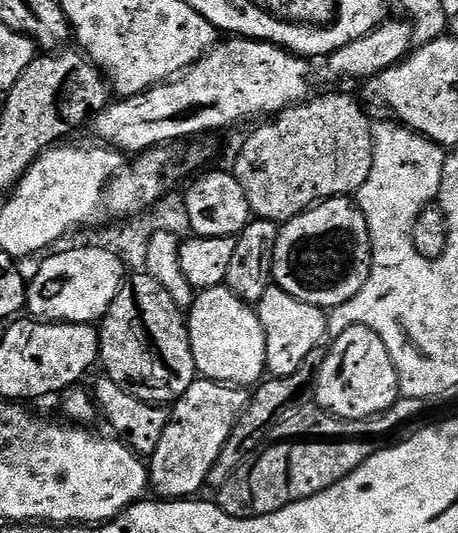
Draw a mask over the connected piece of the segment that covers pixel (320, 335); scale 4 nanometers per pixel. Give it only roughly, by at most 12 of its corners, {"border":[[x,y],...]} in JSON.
{"border":[[272,284],[257,303],[266,373],[293,376],[328,337],[325,311]]}

